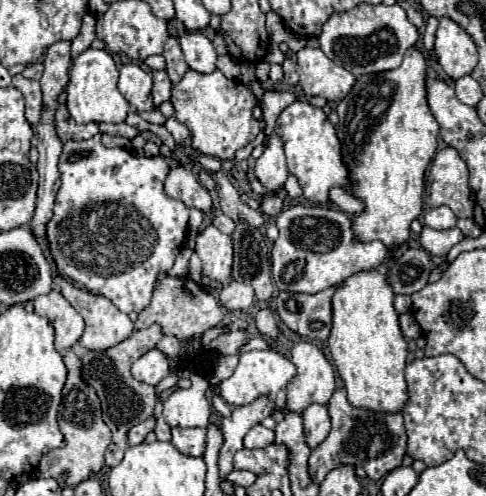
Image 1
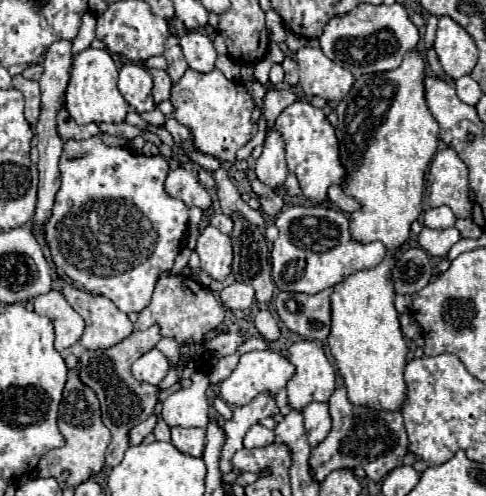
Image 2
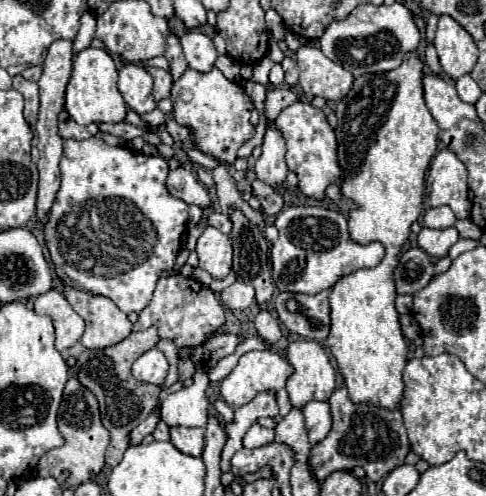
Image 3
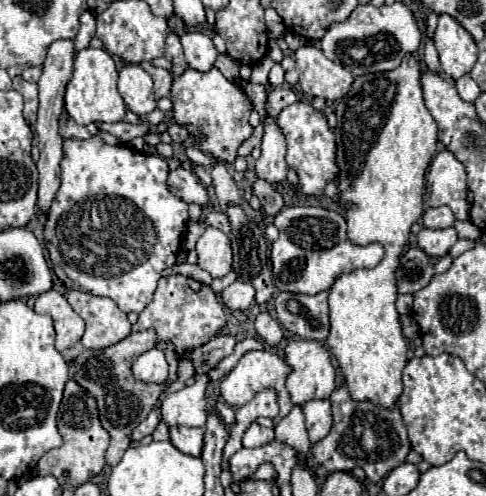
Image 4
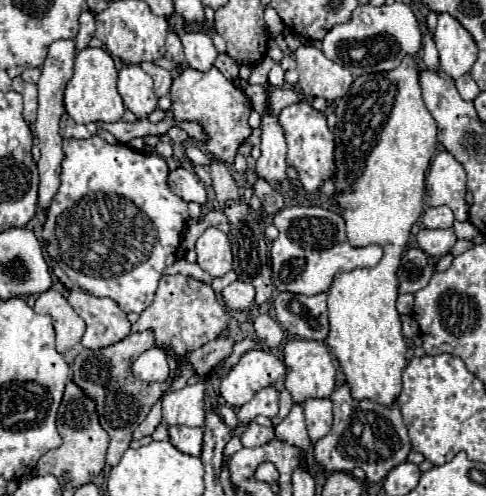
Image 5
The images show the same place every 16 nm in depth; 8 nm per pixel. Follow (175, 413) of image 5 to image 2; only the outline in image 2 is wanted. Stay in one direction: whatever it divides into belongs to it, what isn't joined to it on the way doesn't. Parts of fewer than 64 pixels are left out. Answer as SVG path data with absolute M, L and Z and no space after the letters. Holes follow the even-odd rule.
M196 372L190 376L190 380L192 380L190 388L180 388L162 402L164 404L162 416L168 426L206 428L208 424L210 416L210 402L206 398L206 388L210 386L208 376Z

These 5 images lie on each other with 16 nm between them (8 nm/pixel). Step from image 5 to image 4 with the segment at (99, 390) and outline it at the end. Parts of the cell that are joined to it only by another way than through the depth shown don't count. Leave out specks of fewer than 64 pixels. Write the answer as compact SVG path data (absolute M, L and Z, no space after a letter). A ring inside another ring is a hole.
M152 328L144 330L144 332L132 332L122 342L108 346L104 350L84 350L72 366L72 374L74 374L76 382L98 400L100 422L110 432L110 440L112 440L112 446L108 446L108 450L106 450L106 464L110 464L110 466L116 466L122 460L126 448L130 446L132 430L158 404L158 398L164 390L164 386L138 382L130 372L134 358L138 358L142 352L146 352L154 346L156 346L156 332L152 332Z

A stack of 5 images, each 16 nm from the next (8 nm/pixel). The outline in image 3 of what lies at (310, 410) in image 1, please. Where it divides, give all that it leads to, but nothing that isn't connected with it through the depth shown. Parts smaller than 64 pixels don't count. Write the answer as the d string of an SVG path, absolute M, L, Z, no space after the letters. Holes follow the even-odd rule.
M308 402L302 408L304 414L304 424L308 432L308 440L312 446L316 446L320 440L324 440L332 428L332 416L330 416L330 406L328 402Z

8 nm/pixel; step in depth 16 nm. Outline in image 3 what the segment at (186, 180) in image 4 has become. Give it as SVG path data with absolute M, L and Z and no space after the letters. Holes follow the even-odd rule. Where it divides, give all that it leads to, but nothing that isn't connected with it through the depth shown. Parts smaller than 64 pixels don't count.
M182 166L176 170L170 170L168 180L166 180L166 188L174 198L184 200L188 206L190 204L196 204L200 208L210 206L208 190L198 182L198 178L190 170L184 170Z

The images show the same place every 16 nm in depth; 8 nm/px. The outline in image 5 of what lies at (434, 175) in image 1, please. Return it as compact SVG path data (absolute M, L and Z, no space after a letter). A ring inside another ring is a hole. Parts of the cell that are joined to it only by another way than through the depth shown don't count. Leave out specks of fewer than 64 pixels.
M446 150L430 164L426 177L424 203L427 207L450 206L456 220L468 220L470 206L466 204L466 172L464 166Z

